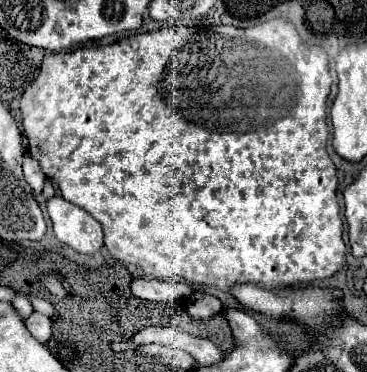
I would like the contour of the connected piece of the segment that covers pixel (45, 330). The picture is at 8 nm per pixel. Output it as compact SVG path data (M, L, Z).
M37 311L27 317L27 327L33 333L33 337L41 343L51 341L51 337L53 337L53 321L47 319L45 315L37 313Z

